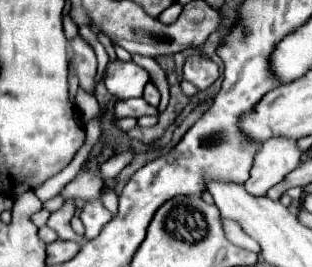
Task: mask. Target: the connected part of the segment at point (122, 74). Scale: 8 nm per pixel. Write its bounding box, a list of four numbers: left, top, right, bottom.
[105,60,149,100]

